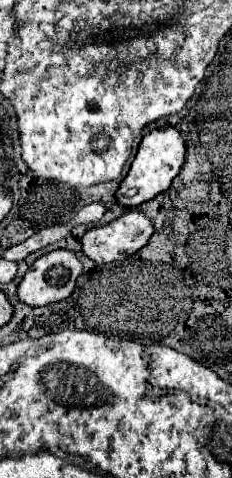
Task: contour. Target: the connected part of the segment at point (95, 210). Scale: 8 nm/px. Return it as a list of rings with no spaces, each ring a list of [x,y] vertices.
[[[90,203],[90,205],[86,205],[86,207],[74,217],[74,219],[78,221],[76,225],[82,225],[82,223],[94,223],[94,221],[102,219],[104,211],[106,211],[106,207],[104,207],[102,203]]]

